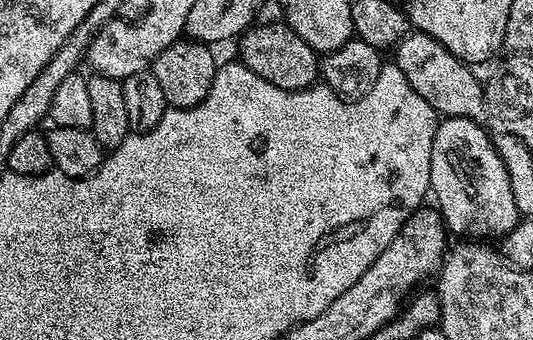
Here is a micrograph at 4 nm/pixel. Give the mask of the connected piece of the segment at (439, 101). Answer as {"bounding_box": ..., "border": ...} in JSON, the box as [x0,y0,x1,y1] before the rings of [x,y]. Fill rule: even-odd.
{"bounding_box":[393,32,487,121],"border":[[[425,32],[419,34],[409,34],[403,37],[393,49],[393,63],[396,63],[399,70],[406,77],[406,82],[410,83],[415,91],[429,102],[432,109],[443,117],[469,117],[474,121],[481,121],[487,113],[484,98],[483,83],[480,78],[473,73],[475,72],[471,65],[457,58],[456,55],[450,53],[440,42],[434,38],[430,38],[430,34]]]}

